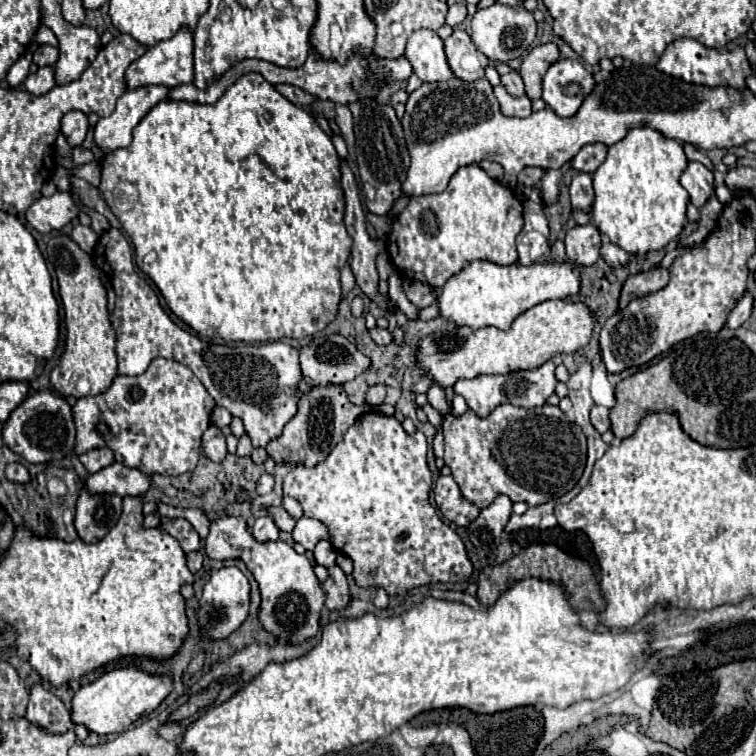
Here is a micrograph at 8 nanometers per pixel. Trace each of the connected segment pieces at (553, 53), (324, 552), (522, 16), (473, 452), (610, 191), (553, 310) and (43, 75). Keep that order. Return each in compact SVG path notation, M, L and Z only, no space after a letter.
M554 42L550 44L542 44L536 46L524 60L520 66L520 76L526 84L526 96L530 100L540 98L542 96L542 76L546 74L546 70L560 60L560 50Z
M320 540L320 542L316 544L316 548L314 548L314 558L316 558L318 564L322 564L322 566L326 566L326 568L330 568L330 566L336 564L336 552L334 552L334 548L332 548L332 544L330 544L328 540Z
M494 2L484 10L476 10L471 20L471 39L474 46L488 56L492 62L508 62L526 56L530 52L532 42L536 40L536 20L532 12L528 12L522 4L518 6L504 6Z
M432 386L428 392L428 404L440 412L442 430L444 430L444 464L450 468L452 478L456 480L462 496L476 508L490 506L496 496L506 494L512 502L526 502L528 506L538 506L548 500L556 500L570 492L582 476L586 466L586 436L582 430L568 422L566 414L558 406L544 404L540 408L520 408L512 404L498 406L486 418L480 418L468 408L462 416L452 414L452 406L446 400L446 392L438 386Z
M646 126L630 130L618 144L608 148L606 160L594 172L596 200L592 206L592 224L600 230L600 234L606 234L612 244L624 248L630 254L646 254L650 250L664 248L670 240L678 238L686 224L686 206L690 202L690 196L680 184L680 176L686 166L686 154L676 140L664 138Z
M546 300L518 316L506 332L490 326L480 330L456 326L426 336L420 346L418 366L426 368L434 382L442 388L454 386L462 378L476 378L480 374L534 370L544 362L552 360L556 354L574 354L576 350L584 348L592 338L594 324L596 316L590 312L588 304L568 300Z
M44 66L44 68L38 68L36 74L30 74L26 80L24 80L24 86L30 94L34 96L42 96L46 94L48 90L52 90L56 86L54 82L54 70L50 66Z

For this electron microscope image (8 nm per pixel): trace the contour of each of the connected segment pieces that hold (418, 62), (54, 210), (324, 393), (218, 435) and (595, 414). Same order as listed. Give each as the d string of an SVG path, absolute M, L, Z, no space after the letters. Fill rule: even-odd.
M416 30L406 44L406 58L422 82L450 80L450 72L442 38L434 30Z
M56 192L50 198L36 200L26 210L26 220L32 224L38 232L46 234L52 230L60 230L70 220L74 220L84 210L82 204L78 204L70 192Z
M314 386L306 396L302 396L296 416L284 426L282 440L272 440L266 446L266 452L276 464L316 466L326 460L326 456L334 450L344 432L350 428L350 424L354 424L354 420L364 412L366 408L358 408L356 404L348 402L348 396L340 386Z
M210 426L204 436L202 436L202 450L204 454L214 460L214 462L222 462L224 456L228 454L226 452L226 440L224 440L224 434L216 428L216 426Z
M594 406L592 408L592 414L590 414L590 418L592 418L592 424L594 424L594 428L600 432L600 434L604 434L606 430L610 430L610 418L608 418L608 408L606 406Z

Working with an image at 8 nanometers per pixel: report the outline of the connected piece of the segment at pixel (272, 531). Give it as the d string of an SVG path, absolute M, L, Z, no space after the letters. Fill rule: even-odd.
M262 516L262 518L256 518L256 522L252 526L252 536L258 542L278 540L278 528L276 528L276 524L274 524L274 520L270 516Z

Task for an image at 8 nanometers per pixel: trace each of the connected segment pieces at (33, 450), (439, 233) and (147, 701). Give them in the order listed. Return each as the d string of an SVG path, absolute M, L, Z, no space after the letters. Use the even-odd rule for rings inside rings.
M52 392L28 394L24 402L18 404L8 416L8 420L2 424L4 444L32 464L62 460L64 456L72 454L74 438L76 438L76 428L72 420L72 408L64 398L54 396Z
M468 164L450 178L450 184L442 194L418 196L408 202L388 234L388 254L404 278L426 282L440 290L452 274L460 272L472 260L480 258L494 264L514 264L518 260L516 236L520 234L522 226L522 202L514 196L514 192L498 180L492 180L478 164Z
M134 666L118 668L106 672L96 682L82 686L72 696L72 722L84 724L96 734L114 734L126 730L128 724L136 722L140 716L150 714L160 706L160 702L170 694L172 680L168 676L152 676Z

